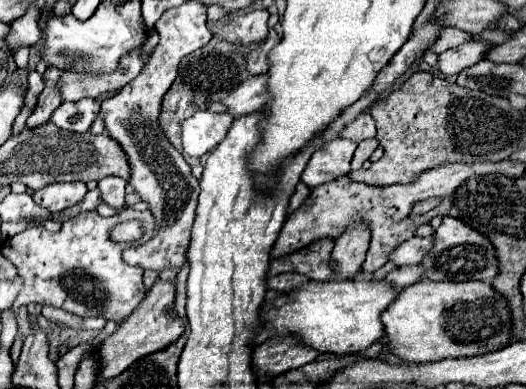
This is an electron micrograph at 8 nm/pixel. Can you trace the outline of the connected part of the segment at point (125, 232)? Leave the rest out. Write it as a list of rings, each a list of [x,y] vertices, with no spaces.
[[[122,222],[112,232],[112,238],[118,242],[134,242],[140,236],[142,236],[142,224],[140,222]]]

